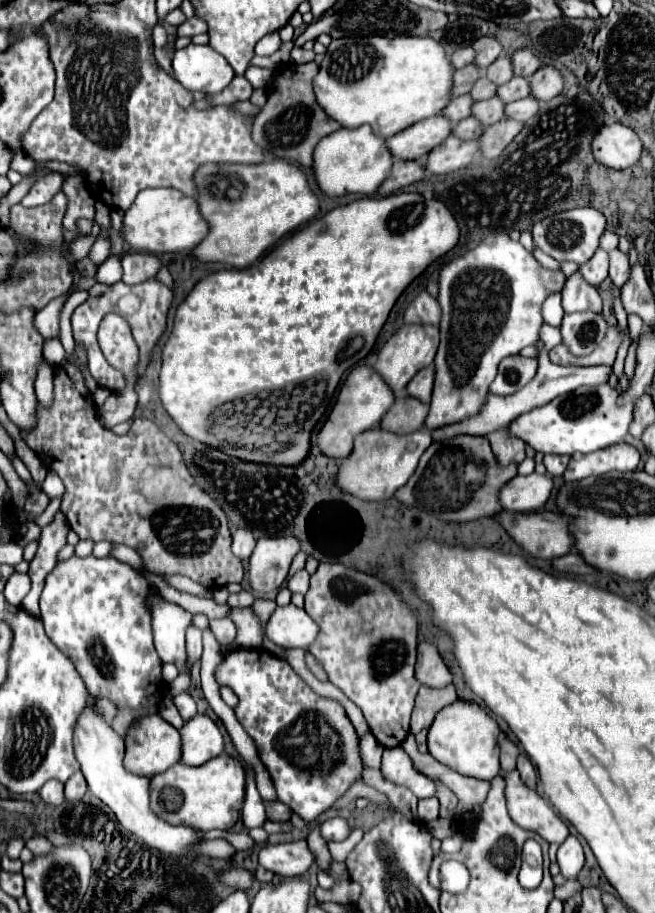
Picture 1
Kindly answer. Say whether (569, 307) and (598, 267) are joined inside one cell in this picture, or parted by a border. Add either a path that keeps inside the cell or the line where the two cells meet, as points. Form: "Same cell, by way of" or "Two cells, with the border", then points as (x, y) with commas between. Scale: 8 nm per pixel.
Two cells, with the border (577, 272), (579, 273), (579, 276), (584, 281), (586, 281), (586, 283), (589, 283), (591, 286), (594, 286), (596, 288)

